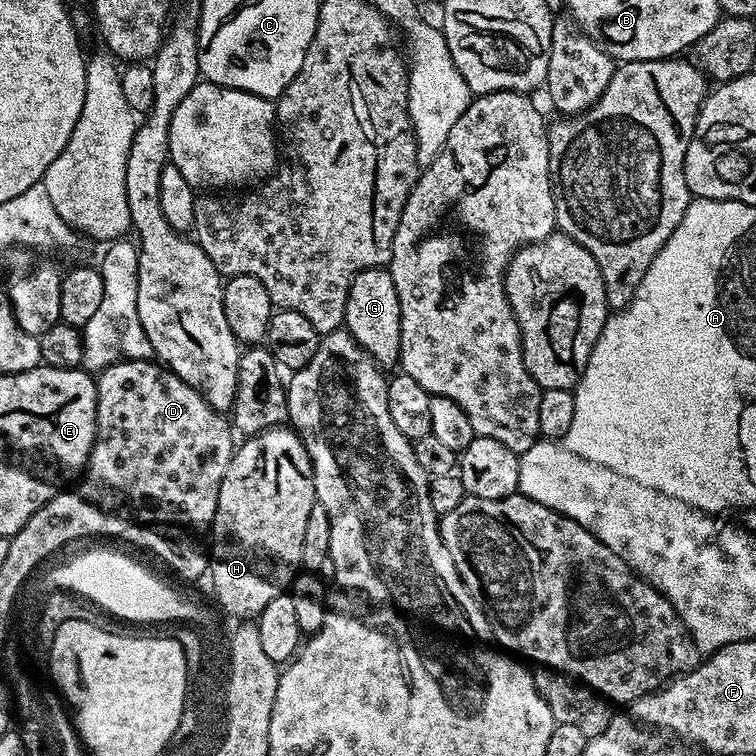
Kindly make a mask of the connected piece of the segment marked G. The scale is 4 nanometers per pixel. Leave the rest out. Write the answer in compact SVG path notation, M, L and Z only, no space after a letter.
M387 267L367 268L352 280L350 294L346 298L344 328L381 366L395 365L400 359L400 303L398 290L394 290L394 278Z

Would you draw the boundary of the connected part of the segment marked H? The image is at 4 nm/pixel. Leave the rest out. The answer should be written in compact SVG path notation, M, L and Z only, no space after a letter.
M291 427L268 428L257 436L247 437L243 442L245 444L241 448L239 445L233 451L230 466L226 466L226 478L222 478L222 486L218 490L218 506L214 510L214 518L210 525L210 533L212 532L210 577L212 576L212 592L216 595L216 600L226 615L240 616L236 618L256 618L262 610L266 610L266 606L270 606L270 602L274 602L274 598L285 595L291 589L292 579L301 571L302 537L306 534L306 522L310 518L310 510L317 504L316 487L312 477L312 463L306 454L306 446L300 440L300 435Z

